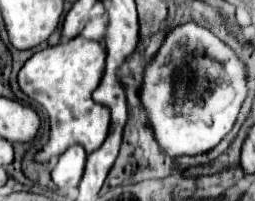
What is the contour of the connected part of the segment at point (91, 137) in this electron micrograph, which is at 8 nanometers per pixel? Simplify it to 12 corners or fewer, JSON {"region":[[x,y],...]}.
{"region":[[75,36],[33,54],[21,90],[45,108],[49,162],[97,150],[109,108],[93,100],[101,42]]}

